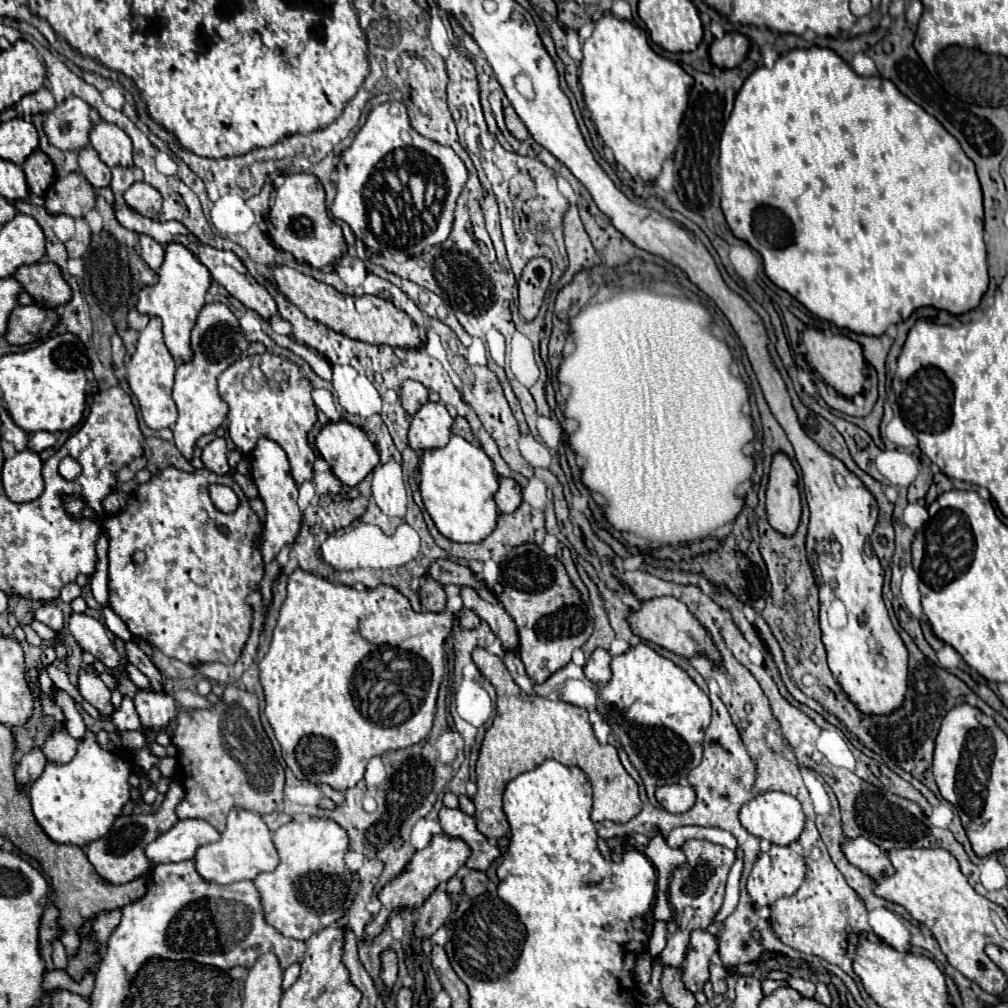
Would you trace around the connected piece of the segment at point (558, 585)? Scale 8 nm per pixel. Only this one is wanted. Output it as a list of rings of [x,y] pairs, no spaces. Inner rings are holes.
[[[536,543],[514,547],[500,563],[498,581],[504,587],[498,599],[518,627],[526,673],[534,683],[544,683],[552,673],[570,663],[572,651],[582,647],[592,635],[594,623],[580,591],[570,581],[564,563],[558,557],[548,557]]]

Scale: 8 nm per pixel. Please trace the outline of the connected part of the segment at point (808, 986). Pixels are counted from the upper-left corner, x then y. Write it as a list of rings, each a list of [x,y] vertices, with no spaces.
[[[790,976],[787,979],[788,985],[798,991],[802,996],[814,998],[816,986],[809,980]]]

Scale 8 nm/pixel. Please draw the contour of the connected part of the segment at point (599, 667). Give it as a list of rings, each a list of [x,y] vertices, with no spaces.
[[[594,649],[592,657],[588,659],[586,667],[584,667],[584,673],[590,681],[598,683],[598,685],[604,685],[610,681],[612,677],[612,671],[610,671],[610,653],[606,649]]]

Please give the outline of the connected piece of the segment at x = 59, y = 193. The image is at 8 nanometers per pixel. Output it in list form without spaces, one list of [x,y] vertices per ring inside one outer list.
[[[68,173],[58,177],[46,193],[46,211],[52,215],[64,213],[74,219],[84,217],[96,203],[96,191],[82,173]]]

